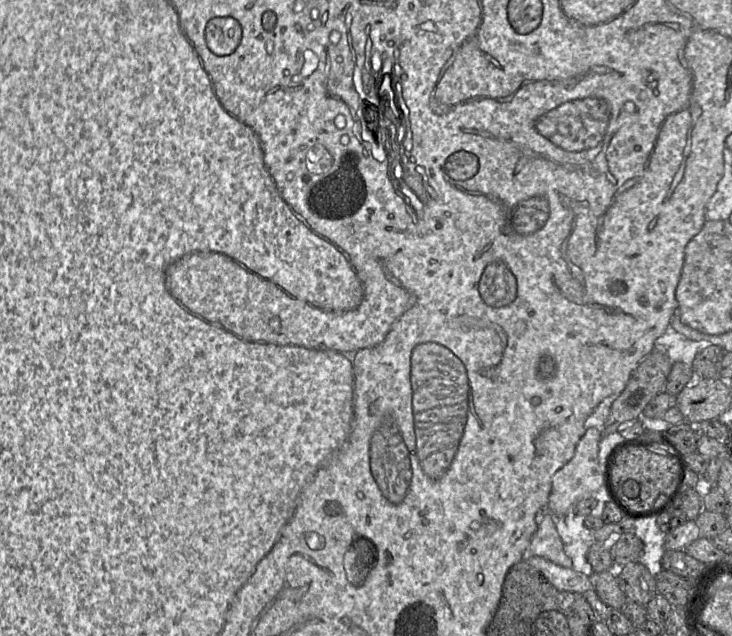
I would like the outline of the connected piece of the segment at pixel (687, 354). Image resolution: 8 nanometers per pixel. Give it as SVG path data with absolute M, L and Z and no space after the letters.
M669 326L665 333L656 339L653 351L664 352L672 362L682 362L692 367L695 356L710 345L712 344L707 341L691 340Z

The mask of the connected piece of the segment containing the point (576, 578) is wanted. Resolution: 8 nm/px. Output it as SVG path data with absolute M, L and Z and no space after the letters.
M530 556L526 561L560 591L583 594L591 589L589 577L572 568L559 566L538 556Z

